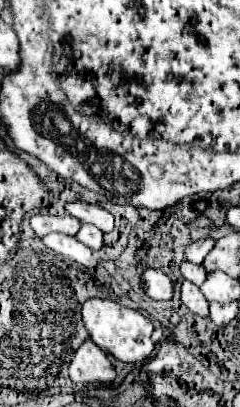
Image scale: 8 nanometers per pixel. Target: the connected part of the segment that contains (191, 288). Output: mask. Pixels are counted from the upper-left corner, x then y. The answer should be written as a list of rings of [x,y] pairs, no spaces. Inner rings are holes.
[[[183,282],[183,286],[181,286],[181,300],[191,312],[195,312],[199,316],[209,316],[209,302],[205,300],[203,292],[195,284]]]

